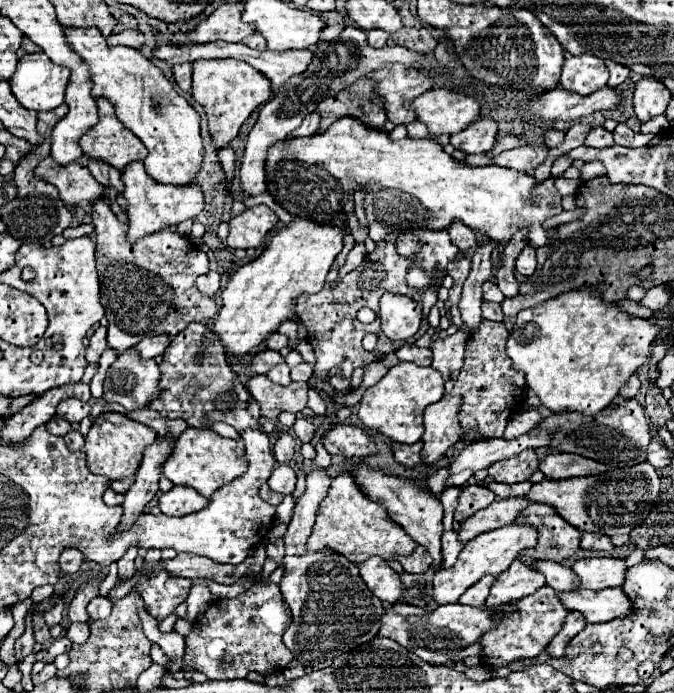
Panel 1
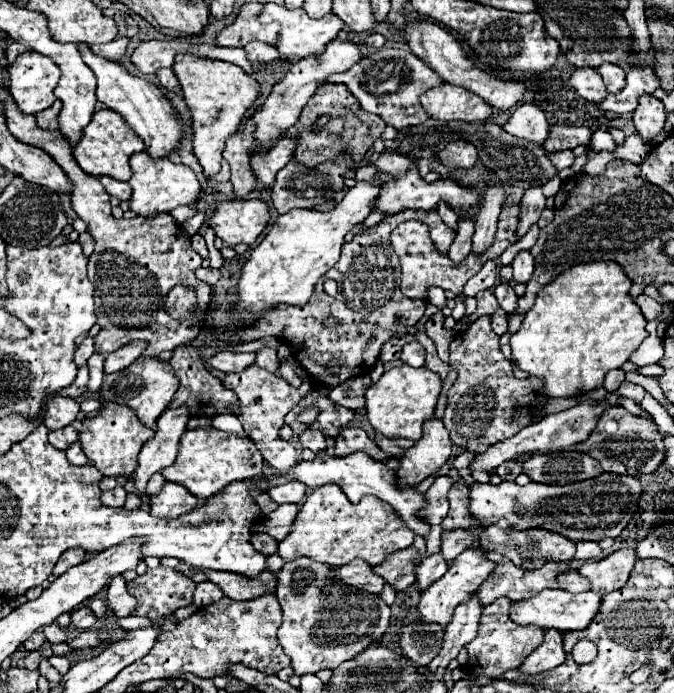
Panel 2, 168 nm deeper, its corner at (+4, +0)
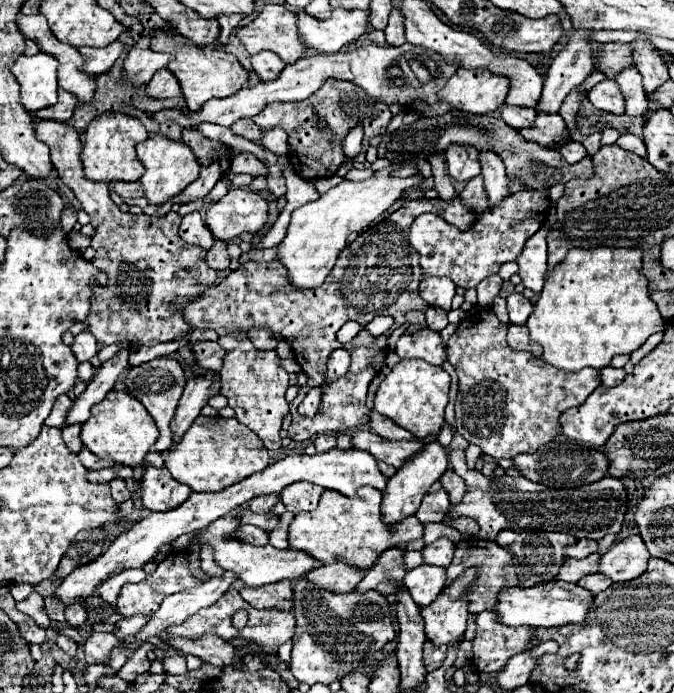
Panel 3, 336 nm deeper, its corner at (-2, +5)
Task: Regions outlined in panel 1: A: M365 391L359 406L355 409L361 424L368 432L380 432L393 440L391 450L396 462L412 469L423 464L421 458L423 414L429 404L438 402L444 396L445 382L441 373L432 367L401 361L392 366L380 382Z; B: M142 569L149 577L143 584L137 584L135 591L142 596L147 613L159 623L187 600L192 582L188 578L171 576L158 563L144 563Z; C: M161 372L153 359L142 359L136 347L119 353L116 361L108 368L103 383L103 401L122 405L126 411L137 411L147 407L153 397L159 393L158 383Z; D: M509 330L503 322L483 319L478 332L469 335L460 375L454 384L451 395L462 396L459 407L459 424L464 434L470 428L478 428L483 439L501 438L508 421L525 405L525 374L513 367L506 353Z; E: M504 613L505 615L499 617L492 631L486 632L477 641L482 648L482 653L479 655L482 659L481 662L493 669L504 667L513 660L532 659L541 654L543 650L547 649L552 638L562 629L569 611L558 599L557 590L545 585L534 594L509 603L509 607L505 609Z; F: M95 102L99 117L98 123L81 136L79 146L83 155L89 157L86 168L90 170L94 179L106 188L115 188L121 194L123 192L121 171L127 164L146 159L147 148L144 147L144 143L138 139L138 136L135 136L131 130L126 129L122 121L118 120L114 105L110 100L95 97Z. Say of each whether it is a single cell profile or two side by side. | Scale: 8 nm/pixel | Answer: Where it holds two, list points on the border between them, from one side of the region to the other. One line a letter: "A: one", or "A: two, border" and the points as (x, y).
A: two, border (420, 441), (406, 443), (393, 443)
B: one
C: one
D: one
E: one
F: two, border (89, 159), (103, 159), (120, 171)

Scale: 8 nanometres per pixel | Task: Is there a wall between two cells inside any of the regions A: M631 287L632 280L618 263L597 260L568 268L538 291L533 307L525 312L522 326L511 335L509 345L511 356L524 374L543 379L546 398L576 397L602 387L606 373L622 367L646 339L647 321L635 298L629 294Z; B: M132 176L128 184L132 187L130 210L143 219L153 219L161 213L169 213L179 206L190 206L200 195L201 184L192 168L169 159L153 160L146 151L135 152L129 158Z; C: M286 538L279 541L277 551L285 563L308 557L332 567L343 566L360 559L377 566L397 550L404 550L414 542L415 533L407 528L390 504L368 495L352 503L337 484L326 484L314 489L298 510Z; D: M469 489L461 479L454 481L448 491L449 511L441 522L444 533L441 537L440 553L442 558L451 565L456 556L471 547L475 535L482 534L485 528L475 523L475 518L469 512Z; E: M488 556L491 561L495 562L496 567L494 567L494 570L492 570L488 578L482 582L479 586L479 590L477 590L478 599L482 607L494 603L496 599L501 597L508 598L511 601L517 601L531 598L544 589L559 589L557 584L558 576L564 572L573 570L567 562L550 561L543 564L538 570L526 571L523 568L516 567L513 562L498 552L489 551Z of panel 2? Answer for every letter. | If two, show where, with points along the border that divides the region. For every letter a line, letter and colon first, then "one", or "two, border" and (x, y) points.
A: one
B: one
C: one
D: two, border (475, 525), (459, 528), (444, 531)
E: one

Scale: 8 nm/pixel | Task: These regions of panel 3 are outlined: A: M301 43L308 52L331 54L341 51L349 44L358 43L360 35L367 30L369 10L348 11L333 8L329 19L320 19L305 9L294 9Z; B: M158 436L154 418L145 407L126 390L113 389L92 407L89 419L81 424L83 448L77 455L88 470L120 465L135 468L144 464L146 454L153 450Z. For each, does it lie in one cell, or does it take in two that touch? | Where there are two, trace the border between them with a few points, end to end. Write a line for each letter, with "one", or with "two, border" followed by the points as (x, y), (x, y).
A: one
B: two, border (83, 447), (85, 446), (91, 452), (104, 459), (110, 459), (115, 465)

